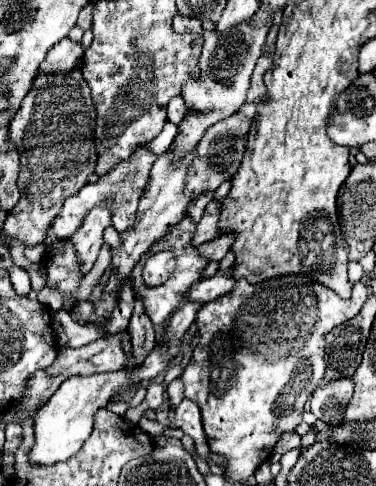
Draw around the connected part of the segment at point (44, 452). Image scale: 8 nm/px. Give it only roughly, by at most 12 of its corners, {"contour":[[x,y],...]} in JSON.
{"contour":[[202,302],[170,318],[157,345],[126,374],[70,376],[34,418],[34,464],[68,460],[94,414],[118,392],[154,380],[178,354]]}

